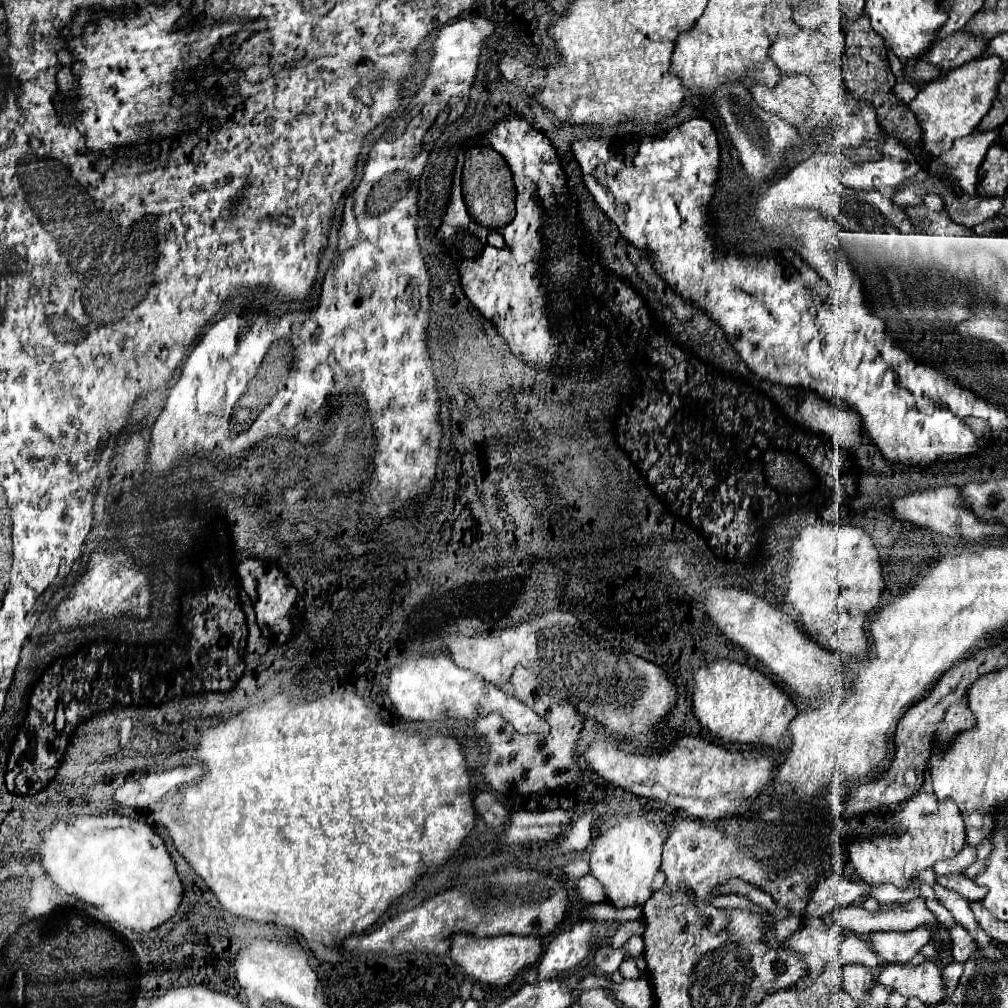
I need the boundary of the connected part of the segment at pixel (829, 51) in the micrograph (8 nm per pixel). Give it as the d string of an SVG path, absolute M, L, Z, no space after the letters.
M799 30L797 36L781 36L769 48L771 60L779 66L783 74L803 74L811 78L811 82L823 90L837 94L841 100L845 98L845 84L841 74L839 56L845 51L843 32L817 32L817 30Z

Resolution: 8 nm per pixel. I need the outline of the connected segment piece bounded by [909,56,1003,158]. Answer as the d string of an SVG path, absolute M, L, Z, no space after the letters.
M989 56L961 64L955 70L949 70L937 80L923 86L909 108L915 112L923 128L925 152L937 158L947 148L951 148L951 144L957 138L971 134L979 126L983 116L991 110L1001 80L1003 80L1003 60L999 60L999 56Z

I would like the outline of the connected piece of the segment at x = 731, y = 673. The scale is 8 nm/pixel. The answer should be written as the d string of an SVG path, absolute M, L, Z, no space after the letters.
M713 660L693 670L693 712L703 728L713 736L741 746L787 750L785 732L797 716L793 700L765 674L729 660Z

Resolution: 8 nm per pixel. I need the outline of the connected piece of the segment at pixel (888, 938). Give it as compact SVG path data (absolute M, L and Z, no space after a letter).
M917 928L911 932L875 932L869 936L869 946L881 958L883 964L905 964L927 942L927 928Z

